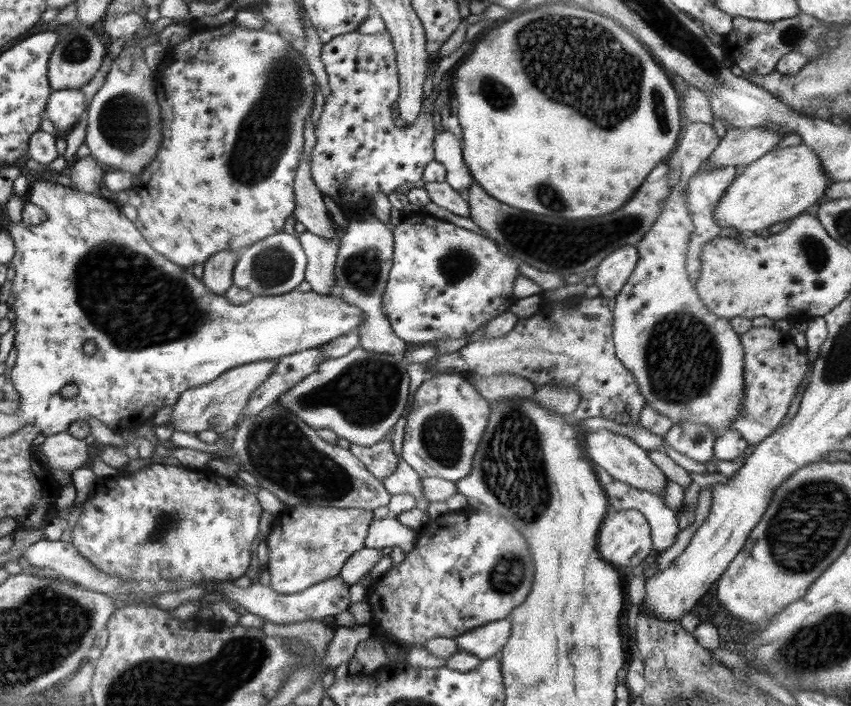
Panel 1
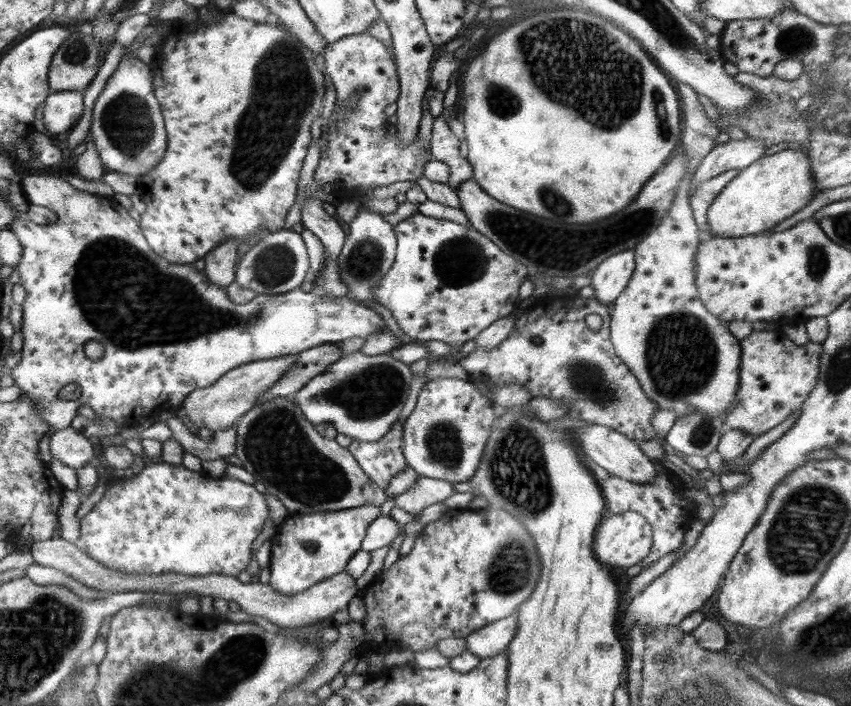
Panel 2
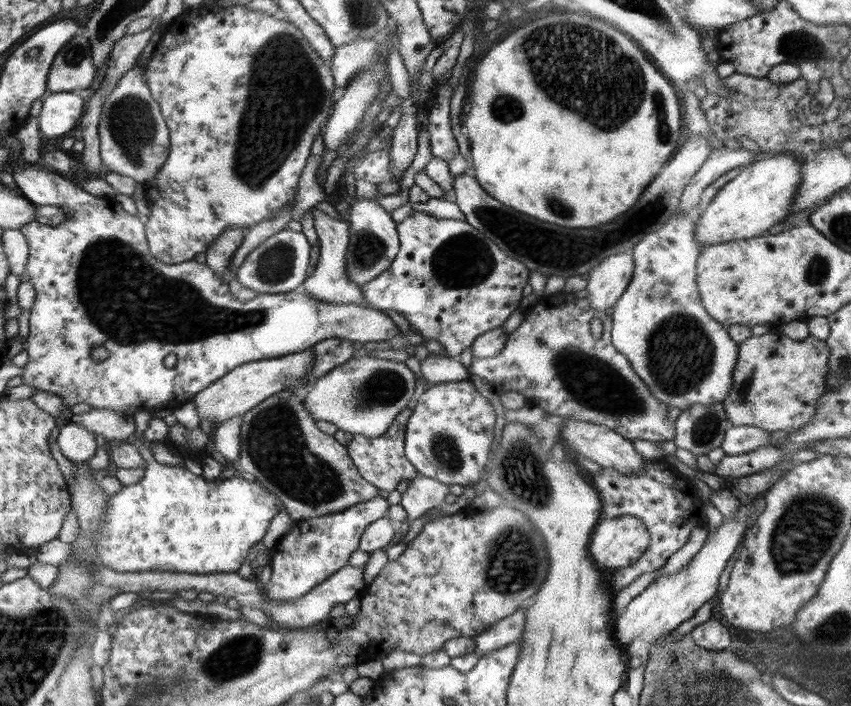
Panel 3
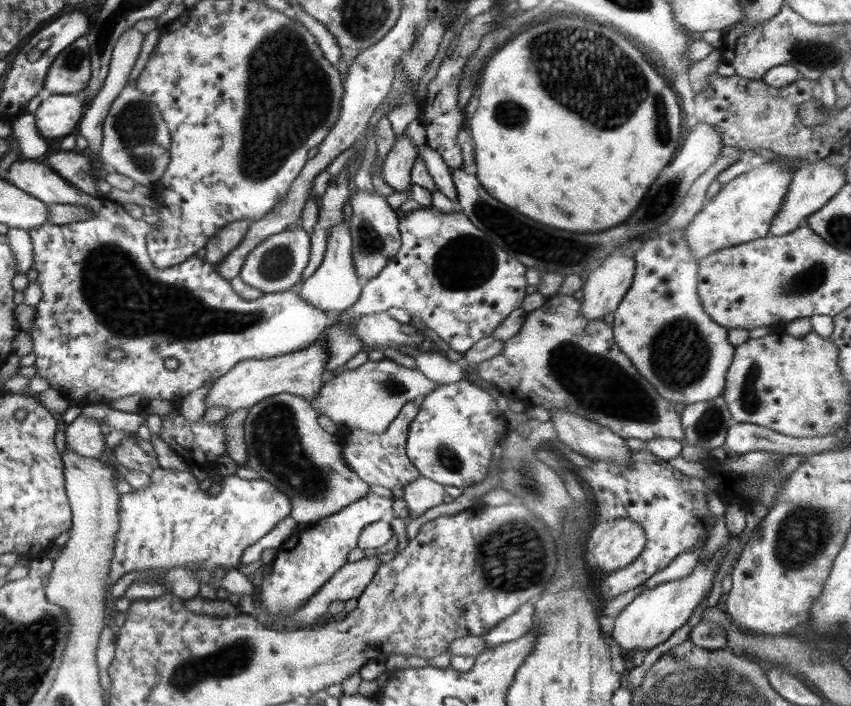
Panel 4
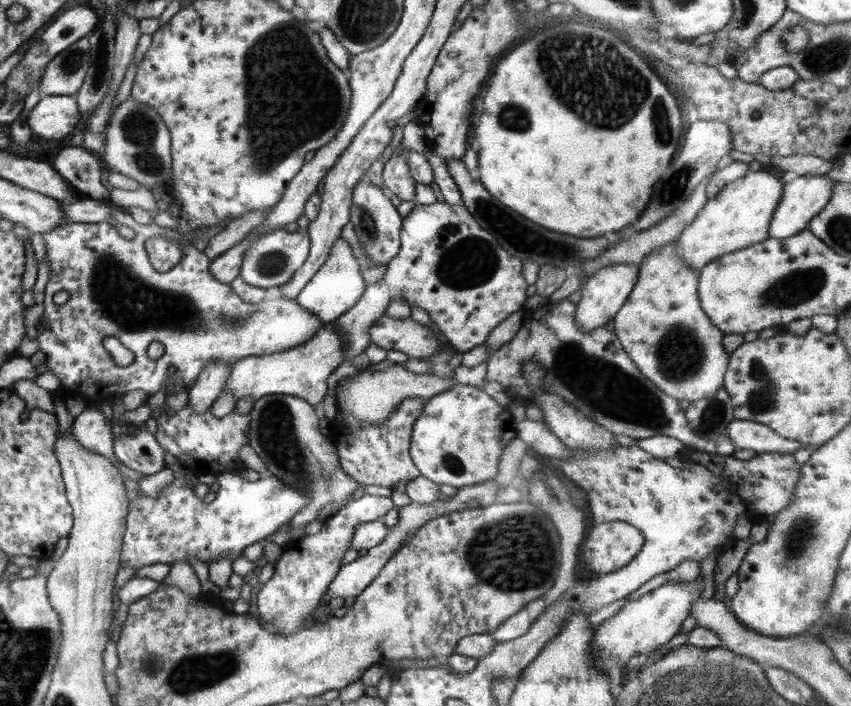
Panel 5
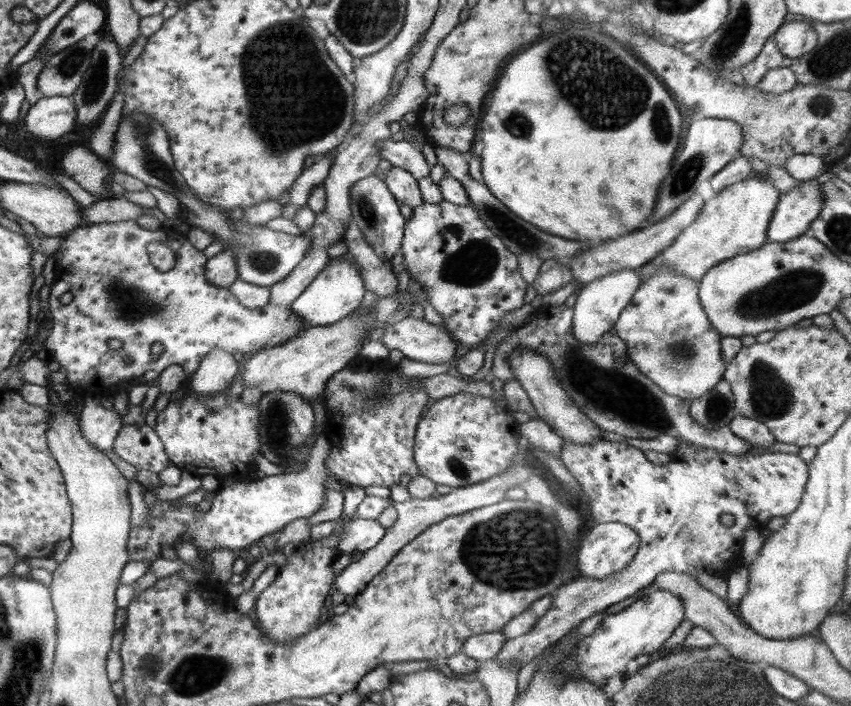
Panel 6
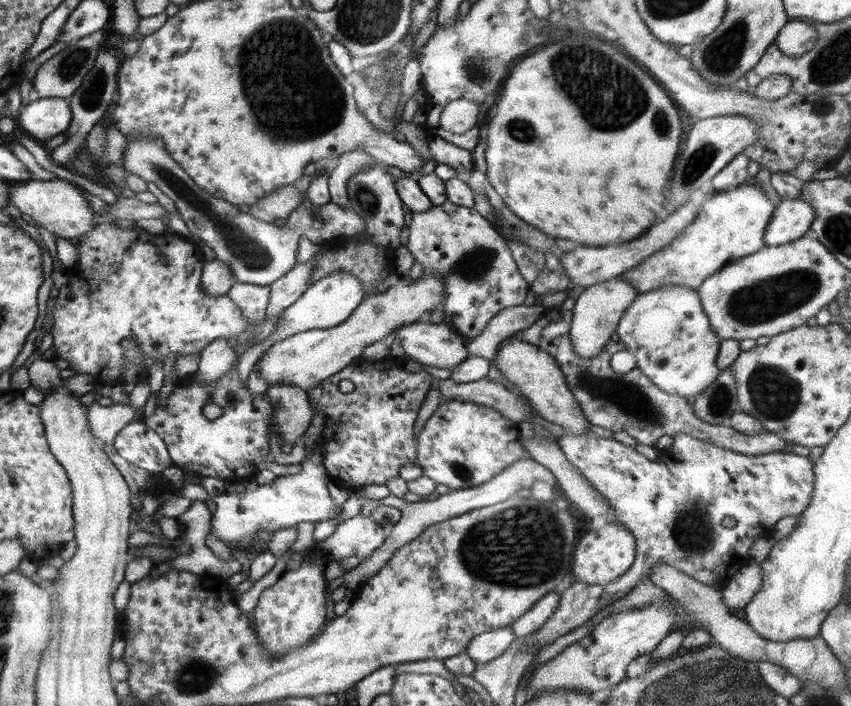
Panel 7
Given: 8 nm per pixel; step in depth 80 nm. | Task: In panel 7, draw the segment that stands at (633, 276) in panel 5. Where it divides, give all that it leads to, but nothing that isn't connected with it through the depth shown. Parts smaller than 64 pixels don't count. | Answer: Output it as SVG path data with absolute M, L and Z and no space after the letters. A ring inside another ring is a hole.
M619 277L582 288L574 307L571 308L573 317L569 337L574 352L582 358L598 356L604 345L614 337L622 315L637 294L637 290L627 280Z

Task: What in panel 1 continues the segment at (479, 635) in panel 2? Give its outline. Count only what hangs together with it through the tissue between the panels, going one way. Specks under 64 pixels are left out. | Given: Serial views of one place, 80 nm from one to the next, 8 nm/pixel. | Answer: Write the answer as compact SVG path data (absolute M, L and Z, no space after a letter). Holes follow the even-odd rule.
M511 618L488 622L454 638L460 650L469 652L481 660L498 656L511 635Z

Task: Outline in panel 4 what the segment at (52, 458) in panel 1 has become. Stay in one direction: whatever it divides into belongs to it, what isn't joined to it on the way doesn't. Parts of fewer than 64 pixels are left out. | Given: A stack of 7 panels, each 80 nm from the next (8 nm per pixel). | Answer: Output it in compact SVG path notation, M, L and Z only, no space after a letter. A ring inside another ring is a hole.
M78 416L71 424L65 428L65 444L71 451L74 451L82 458L96 458L105 456L110 452L105 440L106 434L102 431L98 422L94 418Z

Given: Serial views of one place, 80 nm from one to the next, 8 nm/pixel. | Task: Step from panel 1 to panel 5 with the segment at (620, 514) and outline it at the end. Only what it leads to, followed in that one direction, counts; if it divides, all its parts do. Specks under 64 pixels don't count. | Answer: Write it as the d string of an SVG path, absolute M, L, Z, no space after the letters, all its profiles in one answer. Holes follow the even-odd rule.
M627 522L598 523L582 544L582 561L589 557L588 568L597 575L626 566L639 552L645 539L636 526Z

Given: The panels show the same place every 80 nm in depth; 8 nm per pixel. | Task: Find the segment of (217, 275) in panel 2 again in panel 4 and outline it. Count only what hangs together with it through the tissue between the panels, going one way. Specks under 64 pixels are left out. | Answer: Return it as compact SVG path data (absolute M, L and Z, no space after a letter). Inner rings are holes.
M250 219L234 221L225 224L215 237L210 238L205 244L203 255L205 259L216 266L233 248L236 248L252 221Z

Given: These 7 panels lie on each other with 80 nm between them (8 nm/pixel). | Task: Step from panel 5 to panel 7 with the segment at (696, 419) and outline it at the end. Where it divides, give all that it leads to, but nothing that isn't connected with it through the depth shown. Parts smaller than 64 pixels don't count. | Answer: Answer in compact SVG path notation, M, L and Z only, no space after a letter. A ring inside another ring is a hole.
M722 369L716 380L696 396L694 415L708 424L729 425L732 416L740 411L736 392L732 369Z

